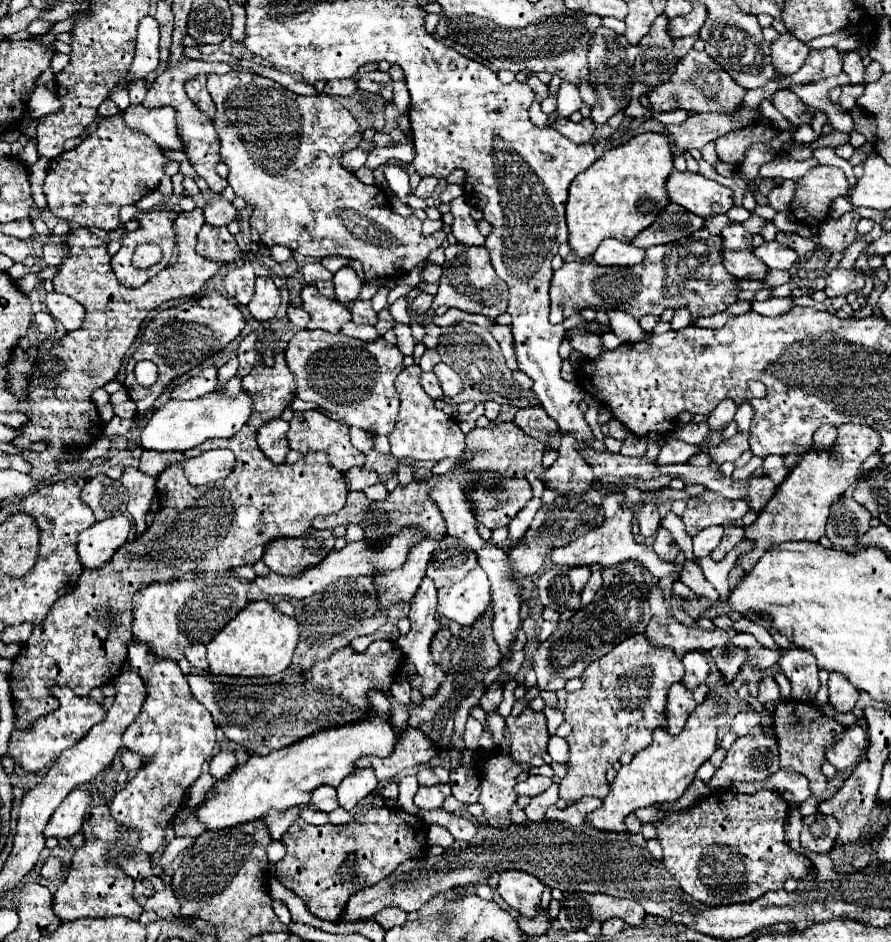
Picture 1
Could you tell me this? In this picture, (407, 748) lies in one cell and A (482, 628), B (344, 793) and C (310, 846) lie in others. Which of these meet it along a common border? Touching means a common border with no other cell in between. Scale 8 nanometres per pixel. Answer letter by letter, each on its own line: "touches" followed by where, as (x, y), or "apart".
A: touches (426, 735)
B: touches (375, 774)
C: apart

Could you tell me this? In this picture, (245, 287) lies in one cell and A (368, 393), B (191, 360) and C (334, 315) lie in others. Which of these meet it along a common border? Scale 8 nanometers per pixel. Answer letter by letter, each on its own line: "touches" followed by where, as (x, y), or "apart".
A: apart
B: touches (229, 299)
C: apart

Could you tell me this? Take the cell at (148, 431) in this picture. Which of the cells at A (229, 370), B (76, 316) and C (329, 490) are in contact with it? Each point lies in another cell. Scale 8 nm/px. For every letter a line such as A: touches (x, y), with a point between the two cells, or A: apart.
A: touches (225, 382)
B: apart
C: touches (237, 430)

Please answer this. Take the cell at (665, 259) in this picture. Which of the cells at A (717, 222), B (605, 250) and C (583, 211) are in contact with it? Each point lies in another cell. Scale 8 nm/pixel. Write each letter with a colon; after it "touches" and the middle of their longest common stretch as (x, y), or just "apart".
A: touches (711, 230)
B: touches (619, 266)
C: touches (581, 259)

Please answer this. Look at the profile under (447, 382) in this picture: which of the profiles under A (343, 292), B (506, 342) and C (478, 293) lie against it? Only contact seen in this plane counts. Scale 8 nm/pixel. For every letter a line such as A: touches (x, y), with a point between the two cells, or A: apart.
A: apart
B: apart
C: apart

